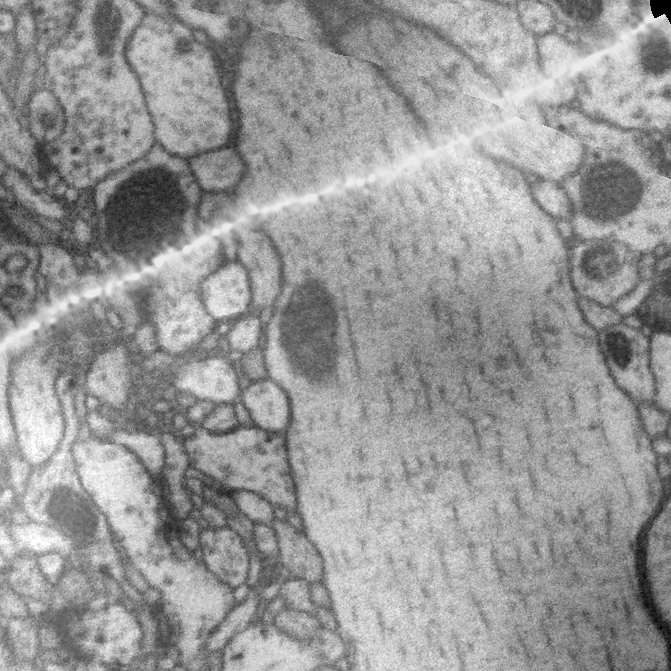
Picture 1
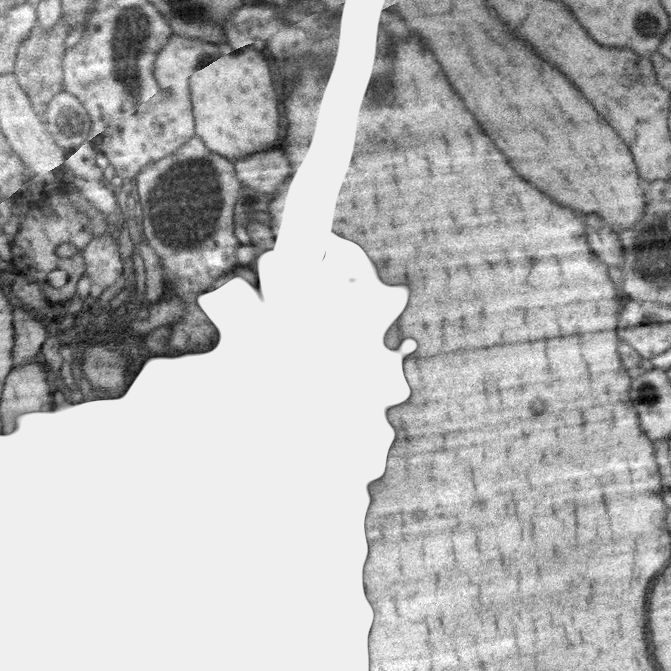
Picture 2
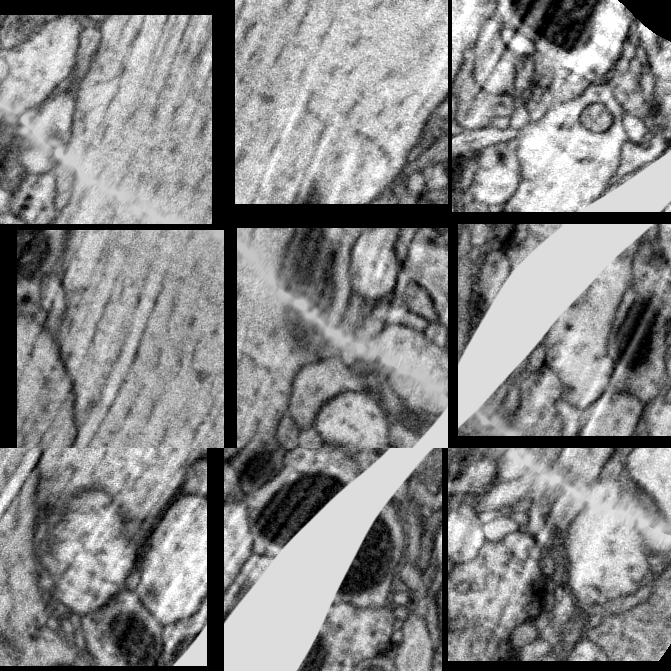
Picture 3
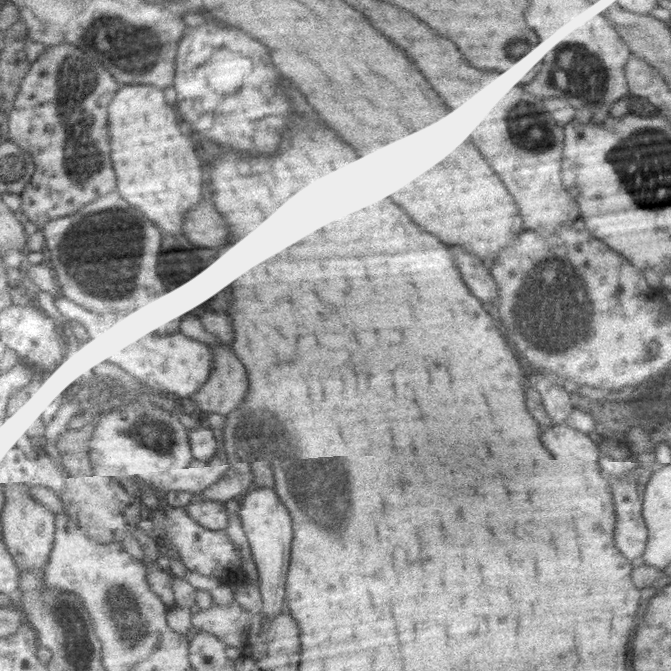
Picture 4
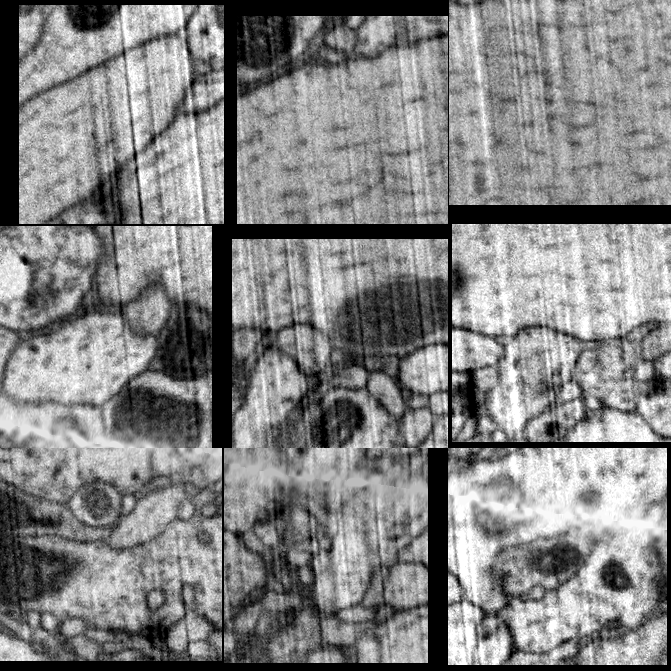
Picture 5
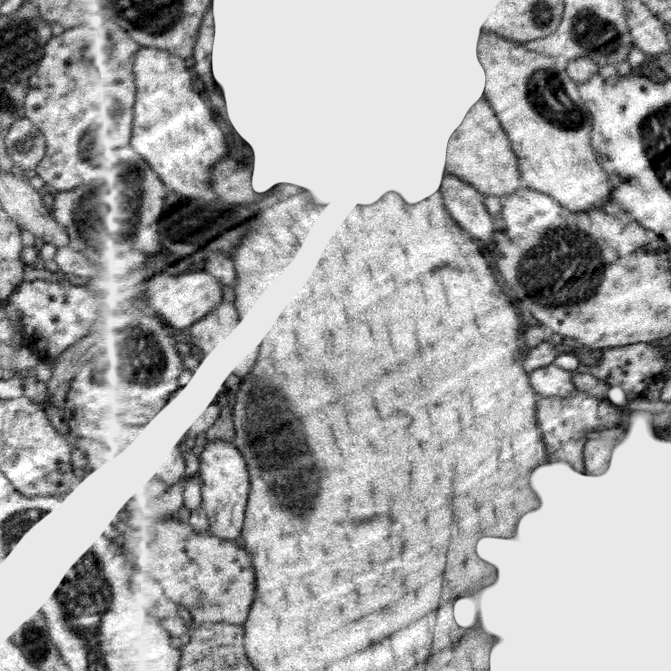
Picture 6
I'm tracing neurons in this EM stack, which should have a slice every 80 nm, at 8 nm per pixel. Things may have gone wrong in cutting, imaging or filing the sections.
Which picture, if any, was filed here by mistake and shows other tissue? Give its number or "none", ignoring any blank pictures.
none

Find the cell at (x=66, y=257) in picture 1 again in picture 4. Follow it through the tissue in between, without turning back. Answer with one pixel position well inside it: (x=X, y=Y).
(x=41, y=342)

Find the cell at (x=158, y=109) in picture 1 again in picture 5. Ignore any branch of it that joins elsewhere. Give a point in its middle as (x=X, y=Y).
(x=90, y=357)

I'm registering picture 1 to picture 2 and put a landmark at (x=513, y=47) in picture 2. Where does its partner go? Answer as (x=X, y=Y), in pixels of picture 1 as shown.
(x=386, y=1)

